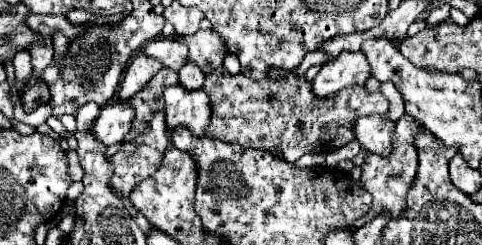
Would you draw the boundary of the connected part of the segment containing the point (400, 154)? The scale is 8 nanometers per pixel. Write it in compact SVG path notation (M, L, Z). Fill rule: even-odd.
M402 115L396 121L396 131L394 131L394 149L392 155L380 157L380 155L368 155L364 165L362 165L362 177L360 183L362 187L372 195L372 207L364 215L364 221L374 219L378 213L388 211L394 219L400 215L402 207L406 207L406 193L414 181L416 169L418 169L418 151L414 147L416 131L420 129L420 123L412 119L410 115Z

